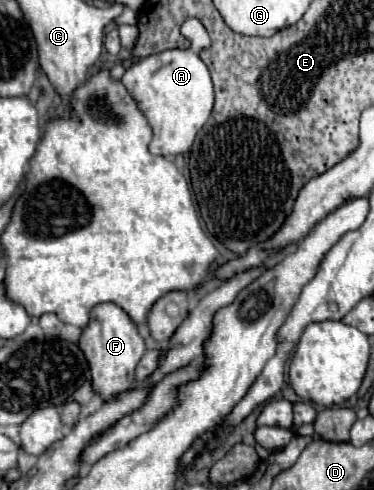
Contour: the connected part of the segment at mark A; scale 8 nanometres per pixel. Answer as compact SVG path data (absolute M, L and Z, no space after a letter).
M172 48L160 54L142 58L134 62L122 76L124 86L138 100L138 106L148 118L148 124L154 130L150 142L150 152L160 156L186 154L192 148L192 142L198 130L208 120L214 106L214 90L206 64L200 56L188 48Z

